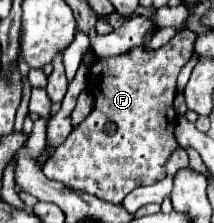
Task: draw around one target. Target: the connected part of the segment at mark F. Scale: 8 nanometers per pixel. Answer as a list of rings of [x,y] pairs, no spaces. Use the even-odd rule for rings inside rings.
[[[183,30],[175,34],[169,40],[169,46],[163,46],[161,50],[145,52],[143,46],[135,48],[129,54],[117,56],[117,58],[97,58],[93,60],[89,68],[89,88],[95,98],[95,106],[91,114],[81,122],[79,128],[75,128],[69,138],[55,150],[55,154],[47,160],[43,166],[43,174],[51,180],[57,180],[73,190],[83,190],[87,194],[93,194],[101,200],[107,200],[111,204],[121,204],[125,194],[139,188],[149,186],[167,176],[165,162],[179,148],[175,140],[175,122],[177,114],[173,110],[173,98],[175,98],[175,80],[179,76],[179,70],[189,62],[193,54],[195,34],[191,30]],[[109,122],[115,122],[117,130],[115,134],[107,134],[105,126]]]

